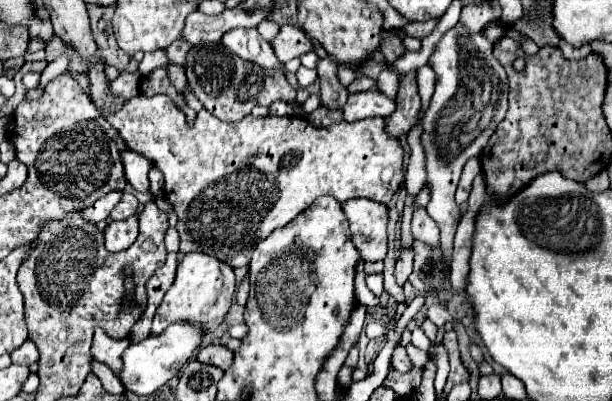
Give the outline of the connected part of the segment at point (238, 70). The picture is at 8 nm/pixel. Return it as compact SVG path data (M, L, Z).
M209 43L201 47L191 47L187 55L187 81L197 95L197 99L203 103L203 107L215 115L221 121L239 121L245 115L251 113L255 105L269 107L271 103L283 99L293 103L295 101L295 89L285 77L285 71L265 71L263 67L243 61L241 57L225 51L219 43Z

